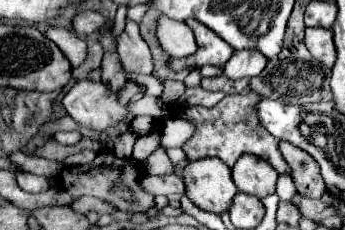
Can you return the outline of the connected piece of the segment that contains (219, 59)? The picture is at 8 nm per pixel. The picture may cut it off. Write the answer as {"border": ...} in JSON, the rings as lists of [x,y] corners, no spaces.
{"border":[[[187,20],[189,28],[193,30],[195,34],[195,40],[197,40],[197,52],[191,56],[191,58],[179,58],[179,60],[171,60],[171,66],[175,70],[181,70],[181,68],[201,68],[205,64],[213,64],[213,66],[223,66],[231,54],[233,54],[233,46],[229,46],[225,40],[221,40],[213,30],[209,30],[207,26],[199,24],[197,20]]]}

